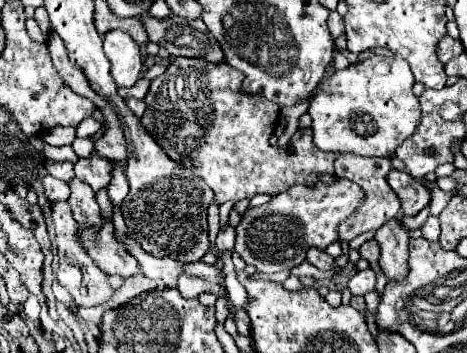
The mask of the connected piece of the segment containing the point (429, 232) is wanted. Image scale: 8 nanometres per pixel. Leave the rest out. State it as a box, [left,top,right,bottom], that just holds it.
[422,216,440,242]

